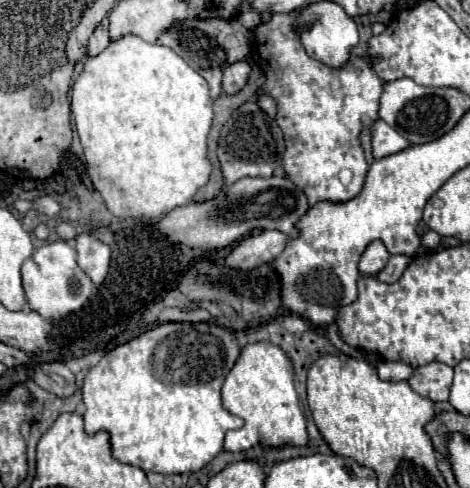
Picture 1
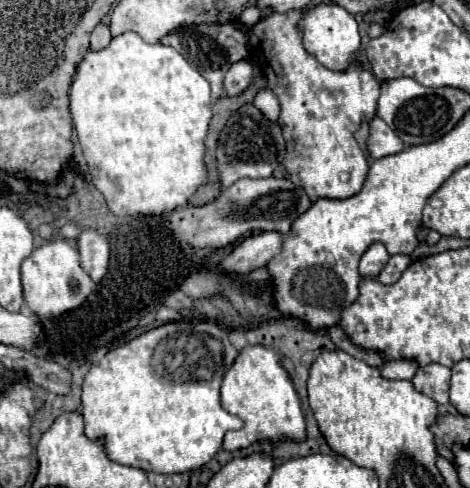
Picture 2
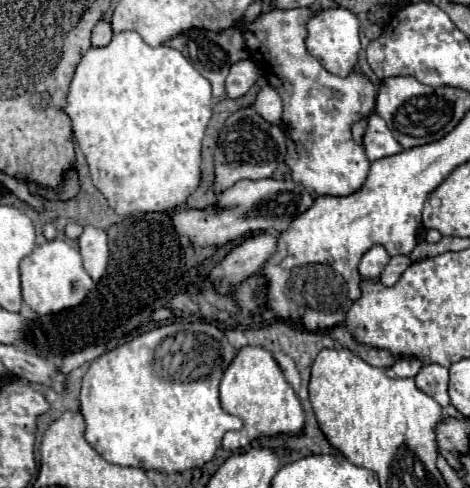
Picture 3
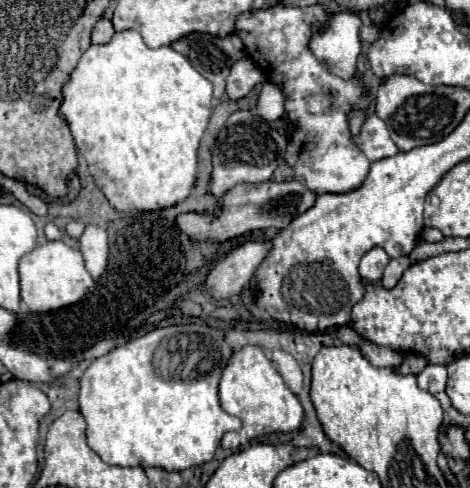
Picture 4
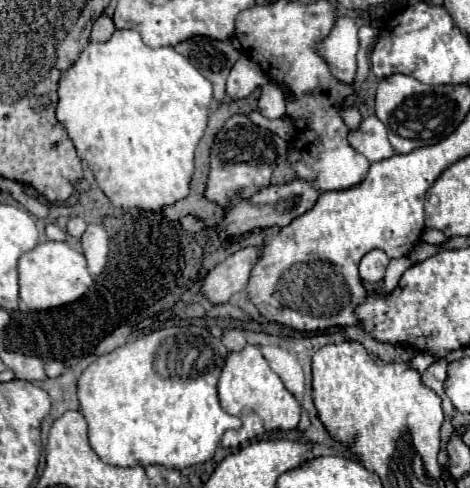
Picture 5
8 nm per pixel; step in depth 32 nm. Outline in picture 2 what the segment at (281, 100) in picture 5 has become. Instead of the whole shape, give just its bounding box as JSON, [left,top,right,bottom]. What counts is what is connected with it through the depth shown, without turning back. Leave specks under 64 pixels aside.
[254,88,280,122]

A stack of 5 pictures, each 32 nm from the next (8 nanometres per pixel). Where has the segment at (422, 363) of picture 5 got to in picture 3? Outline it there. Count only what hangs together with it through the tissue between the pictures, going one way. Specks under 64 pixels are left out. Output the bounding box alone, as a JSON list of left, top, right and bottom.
[386,358,422,378]

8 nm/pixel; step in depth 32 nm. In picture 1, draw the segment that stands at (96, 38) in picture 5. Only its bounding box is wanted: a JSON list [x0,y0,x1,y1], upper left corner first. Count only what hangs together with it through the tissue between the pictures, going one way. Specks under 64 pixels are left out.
[86,26,110,56]

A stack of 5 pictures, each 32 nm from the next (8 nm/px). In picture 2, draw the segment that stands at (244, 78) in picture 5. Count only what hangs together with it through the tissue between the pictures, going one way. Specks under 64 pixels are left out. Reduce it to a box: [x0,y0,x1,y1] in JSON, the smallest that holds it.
[224,60,254,96]

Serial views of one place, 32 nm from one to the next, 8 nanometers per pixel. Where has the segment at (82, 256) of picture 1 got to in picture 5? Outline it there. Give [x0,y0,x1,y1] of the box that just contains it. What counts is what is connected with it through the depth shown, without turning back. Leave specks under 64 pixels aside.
[80,224,108,276]

